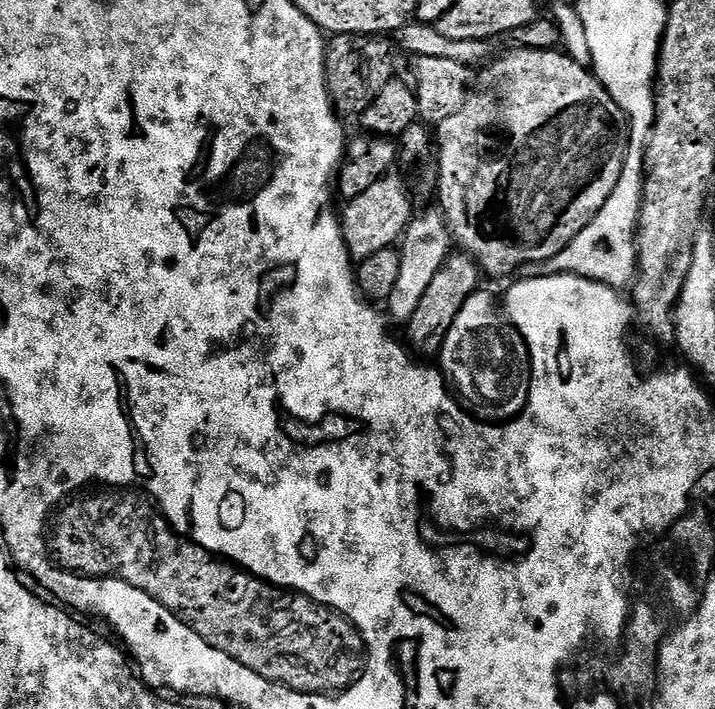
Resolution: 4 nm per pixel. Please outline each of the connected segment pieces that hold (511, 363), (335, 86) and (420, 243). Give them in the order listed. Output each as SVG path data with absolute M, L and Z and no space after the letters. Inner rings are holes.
M477 290L466 306L462 306L462 314L458 314L454 326L450 326L450 334L440 351L438 367L466 404L468 399L467 407L473 417L484 422L507 422L515 420L528 405L528 395L532 392L532 359L528 356L528 344L522 334L513 324L508 323L505 313L498 307L497 297L495 300L484 291Z
M336 34L327 41L324 54L324 65L328 75L328 93L332 107L341 117L359 118L366 106L382 94L382 90L397 75L396 56L391 39L383 35L350 36ZM393 52L393 53L392 53Z
M433 208L419 216L413 217L410 221L398 248L402 258L402 271L398 274L398 286L394 294L390 294L386 302L387 315L393 321L396 319L407 322L414 314L414 310L418 310L418 302L422 302L422 297L426 295L426 289L434 279L434 274L442 270L442 262L446 262L446 258L454 248L452 233L448 228L448 223L445 222L442 210Z

